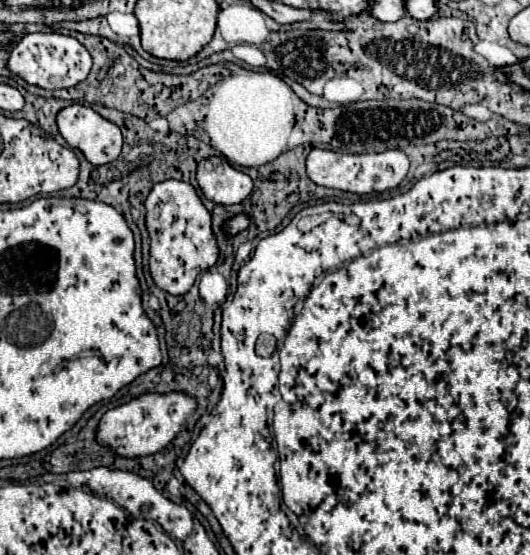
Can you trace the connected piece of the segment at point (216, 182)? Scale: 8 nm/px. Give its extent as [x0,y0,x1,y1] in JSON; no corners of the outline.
[196,157,252,205]

